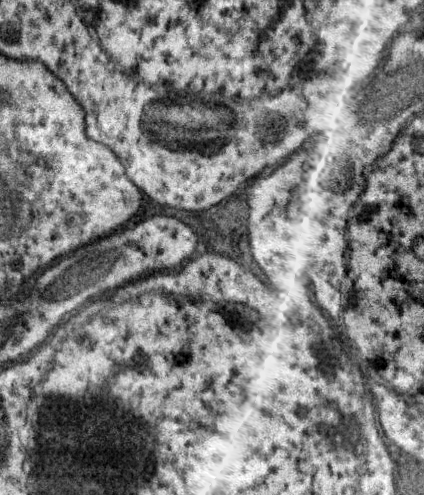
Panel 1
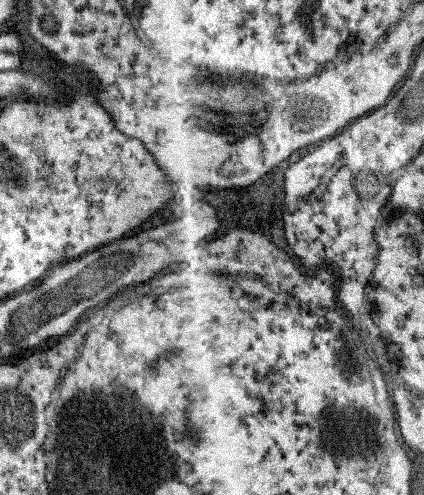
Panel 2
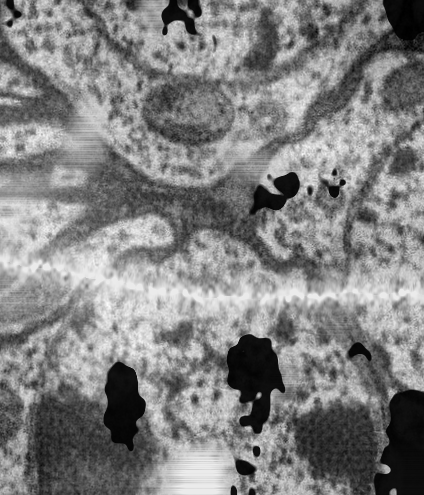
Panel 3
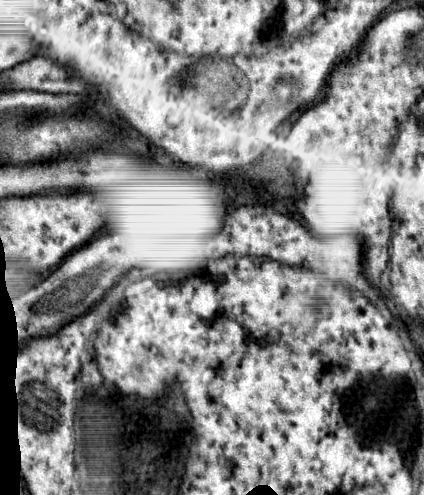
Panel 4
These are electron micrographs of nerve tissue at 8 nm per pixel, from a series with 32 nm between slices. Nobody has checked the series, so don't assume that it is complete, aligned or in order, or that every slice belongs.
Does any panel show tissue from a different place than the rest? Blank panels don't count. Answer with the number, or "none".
none

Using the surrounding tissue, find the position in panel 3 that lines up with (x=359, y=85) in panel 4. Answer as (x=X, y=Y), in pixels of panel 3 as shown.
(x=341, y=121)

